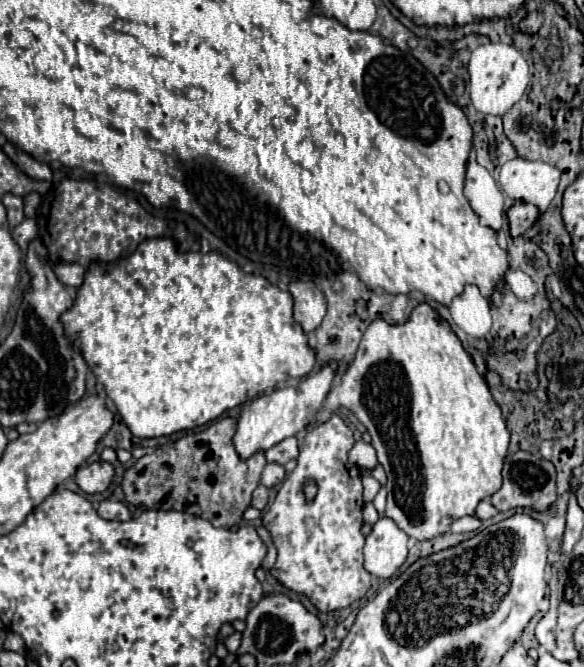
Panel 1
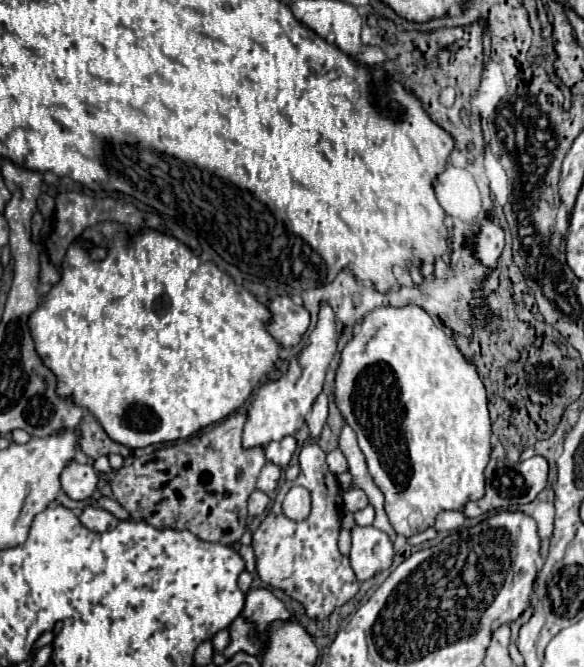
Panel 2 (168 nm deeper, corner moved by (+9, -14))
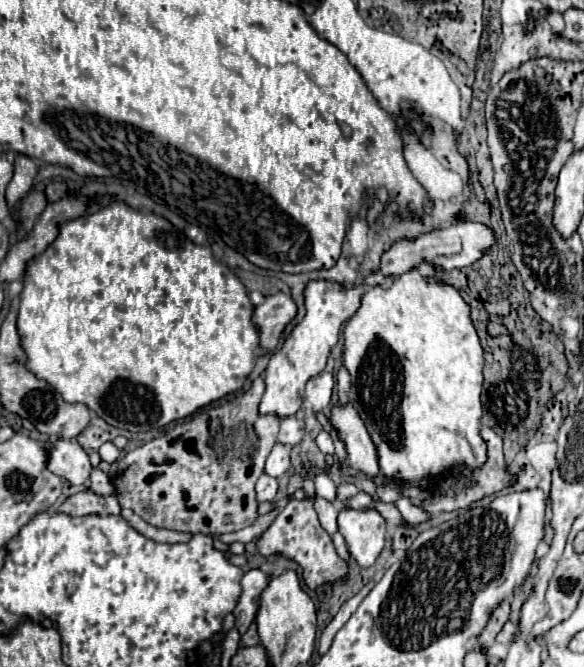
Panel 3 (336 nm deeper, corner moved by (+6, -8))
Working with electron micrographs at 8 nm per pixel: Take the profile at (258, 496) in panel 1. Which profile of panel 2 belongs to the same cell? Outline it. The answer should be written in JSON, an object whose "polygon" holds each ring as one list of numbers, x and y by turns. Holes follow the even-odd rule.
{"polygon":[[255,490,251,496,249,496,249,516,259,516,269,504,269,496,261,490]]}

